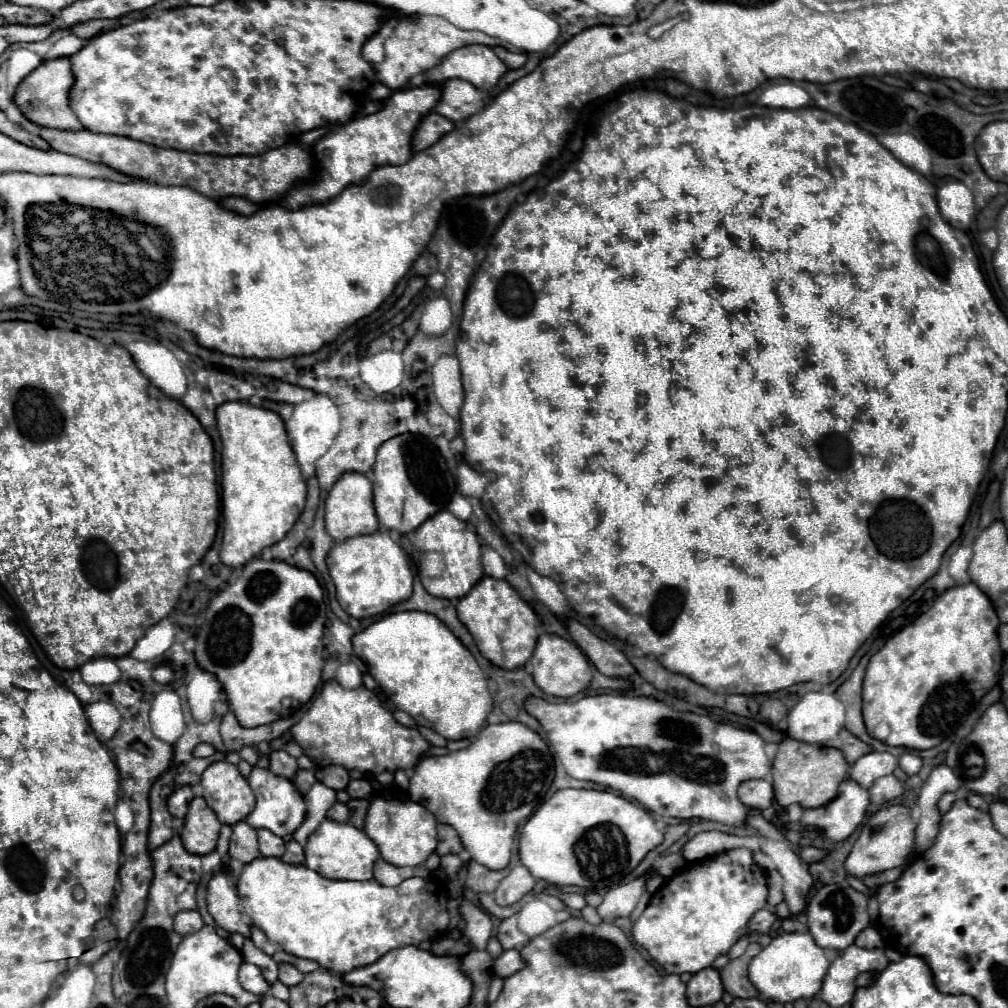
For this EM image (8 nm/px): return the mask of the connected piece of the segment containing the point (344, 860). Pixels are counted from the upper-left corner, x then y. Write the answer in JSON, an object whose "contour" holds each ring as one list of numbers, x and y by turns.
{"contour":[[323,820,319,828,309,836,305,846,305,866,331,880,371,880,373,864,379,858,379,850,373,840,359,828,347,822]]}

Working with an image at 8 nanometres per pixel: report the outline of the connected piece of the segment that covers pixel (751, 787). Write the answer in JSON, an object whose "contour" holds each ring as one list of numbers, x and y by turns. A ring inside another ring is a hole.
{"contour":[[747,780,739,786,739,800,747,808,765,810,773,804,773,786,769,780]]}

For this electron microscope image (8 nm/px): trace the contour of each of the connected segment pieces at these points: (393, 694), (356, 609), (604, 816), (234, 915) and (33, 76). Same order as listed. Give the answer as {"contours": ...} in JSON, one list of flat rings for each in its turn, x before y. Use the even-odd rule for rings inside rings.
{"contours":[[[393,612,353,636,355,654,367,664,369,674,377,680,381,692,397,708,413,716,419,726,431,728,447,740,473,740,485,726,493,700,487,688,487,676,475,662,473,654,453,636,453,632,433,614,427,612]],[[387,530,335,542,327,556,327,566,337,588,337,600,341,608,357,620,381,616,395,604,407,600,413,592,413,574,407,556,403,548,391,540]],[[557,790,535,810,525,822,519,836,521,864,533,878,545,880,551,886,579,886,585,890,603,890,617,886,625,874,633,872,639,862,663,842,663,832,655,826,653,816,639,804,611,792,611,790]],[[215,872,207,886,207,906,217,926,225,928,227,932,239,932,243,936,249,936,249,924,239,912,239,900,231,872]],[[57,58,43,62,39,68,35,68,19,86,15,92,15,104,23,112,25,118,35,122,43,128,57,128,57,130,81,130,79,118,69,108,69,90,73,86,73,72,67,58]]]}

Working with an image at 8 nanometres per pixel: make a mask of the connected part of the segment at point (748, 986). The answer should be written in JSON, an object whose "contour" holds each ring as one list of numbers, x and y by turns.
{"contour":[[745,952,741,958,731,960,723,970,721,970,721,980,725,990,733,998,757,998,759,992,753,988,753,984,747,978,747,966,755,952]]}

